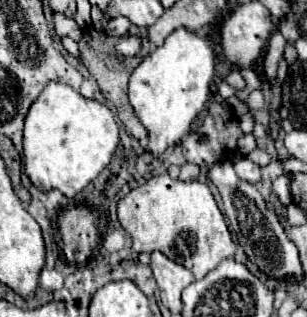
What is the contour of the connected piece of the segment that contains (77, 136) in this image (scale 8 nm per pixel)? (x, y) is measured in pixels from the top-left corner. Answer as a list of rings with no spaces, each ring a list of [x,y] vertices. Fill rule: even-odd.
[[[51,82],[33,102],[25,118],[25,174],[41,192],[59,190],[67,198],[73,198],[103,172],[117,144],[119,124],[105,104],[83,98],[71,86]]]

